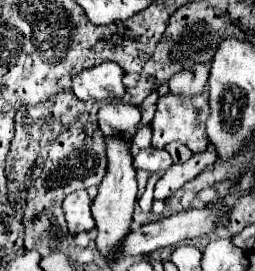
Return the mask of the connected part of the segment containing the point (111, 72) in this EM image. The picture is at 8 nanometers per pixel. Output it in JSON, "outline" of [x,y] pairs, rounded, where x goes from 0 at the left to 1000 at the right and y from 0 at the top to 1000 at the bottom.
{"outline":[[[400,229],[282,280],[282,332],[314,369],[337,376],[400,376],[416,362],[471,369],[494,347],[478,288],[486,258],[463,236]]]}

